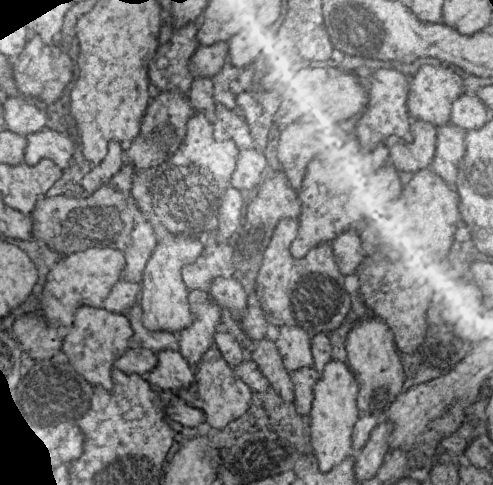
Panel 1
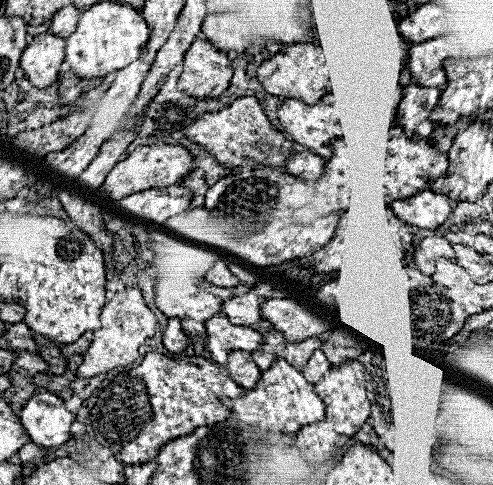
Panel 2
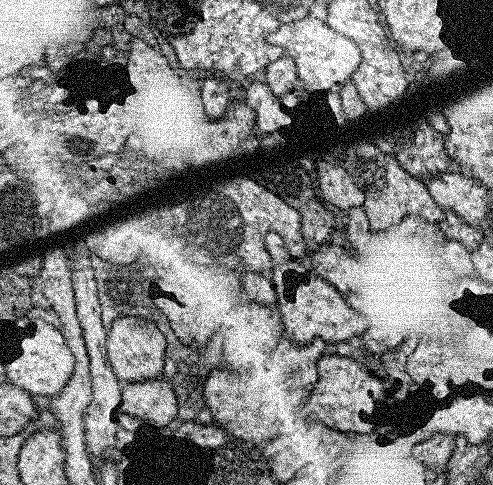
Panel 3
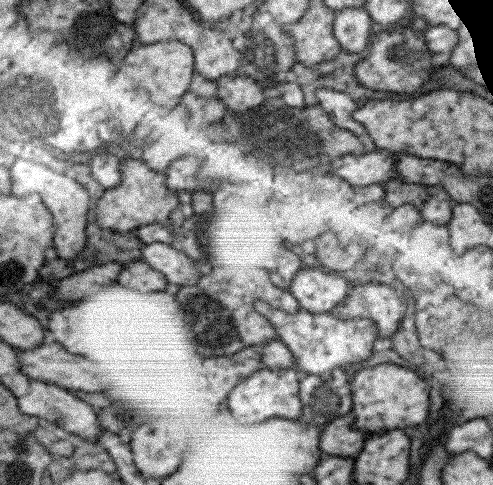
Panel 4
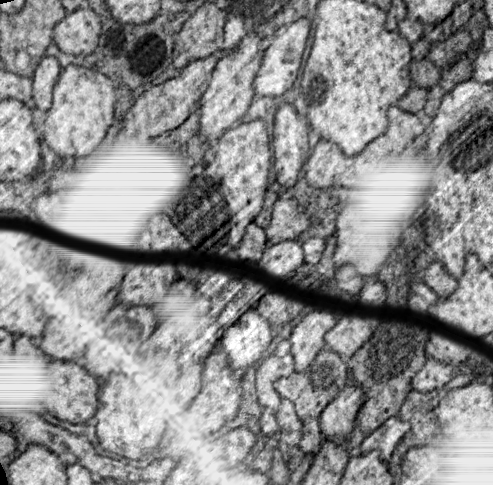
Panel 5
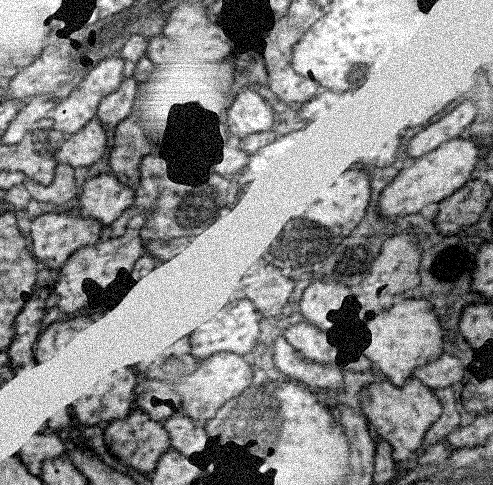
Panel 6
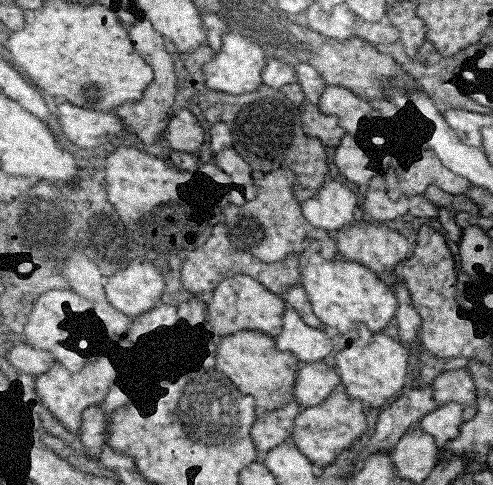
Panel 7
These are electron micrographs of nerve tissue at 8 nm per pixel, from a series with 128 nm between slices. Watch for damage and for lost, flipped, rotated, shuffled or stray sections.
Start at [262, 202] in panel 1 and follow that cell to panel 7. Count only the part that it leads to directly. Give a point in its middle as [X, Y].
[267, 129]

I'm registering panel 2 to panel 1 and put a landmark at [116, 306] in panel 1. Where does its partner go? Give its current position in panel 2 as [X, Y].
[304, 368]

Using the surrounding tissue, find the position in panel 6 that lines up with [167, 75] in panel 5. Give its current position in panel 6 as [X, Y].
[427, 248]

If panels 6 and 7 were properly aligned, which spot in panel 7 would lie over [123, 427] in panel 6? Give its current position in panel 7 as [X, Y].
[343, 409]

